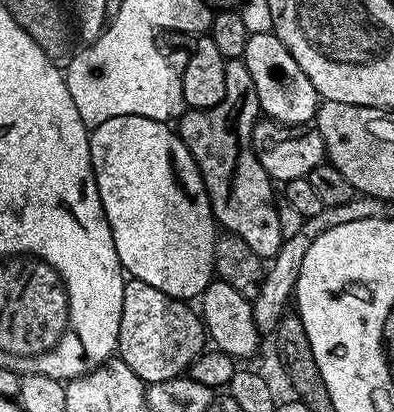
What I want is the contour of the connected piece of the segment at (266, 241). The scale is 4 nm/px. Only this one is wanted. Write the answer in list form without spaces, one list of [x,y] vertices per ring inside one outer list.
[[[231,58],[227,60],[227,73],[225,74],[225,98],[217,102],[212,108],[192,108],[184,111],[177,121],[177,131],[189,154],[197,162],[201,170],[201,178],[205,182],[205,190],[209,194],[211,209],[215,215],[216,225],[224,233],[241,238],[253,249],[253,254],[264,258],[274,258],[283,244],[278,212],[280,205],[277,200],[277,188],[271,175],[261,166],[257,154],[251,145],[251,135],[255,124],[261,119],[261,109],[257,98],[257,86],[253,86],[253,78],[249,70],[243,65],[242,59]]]

